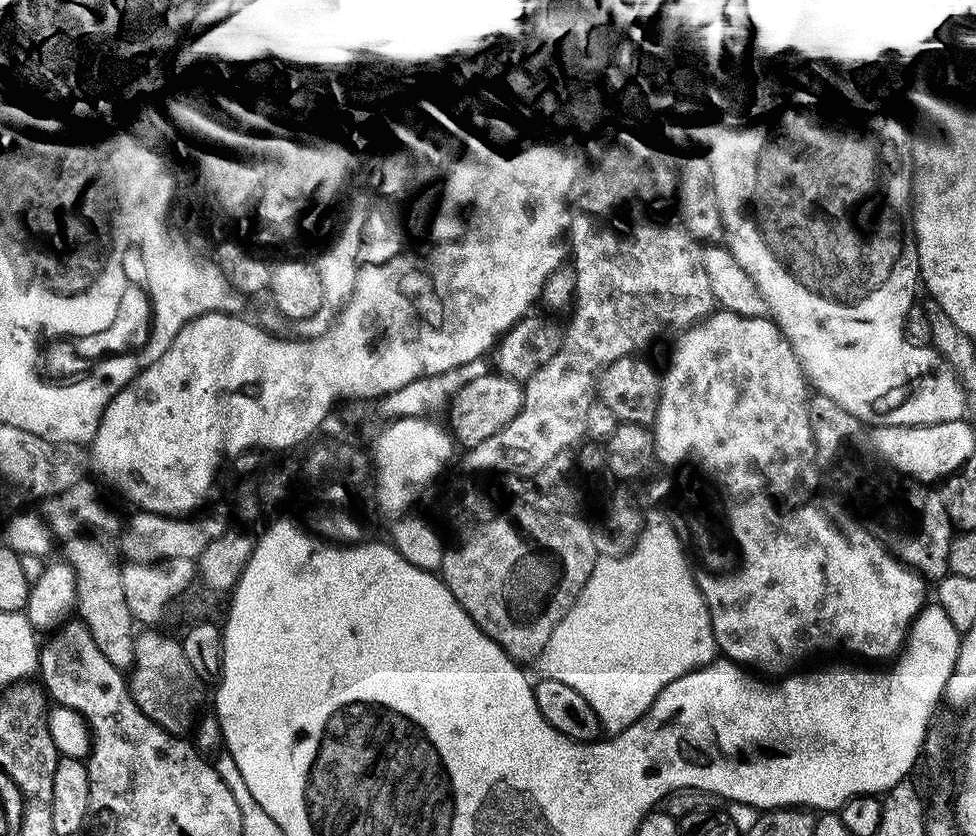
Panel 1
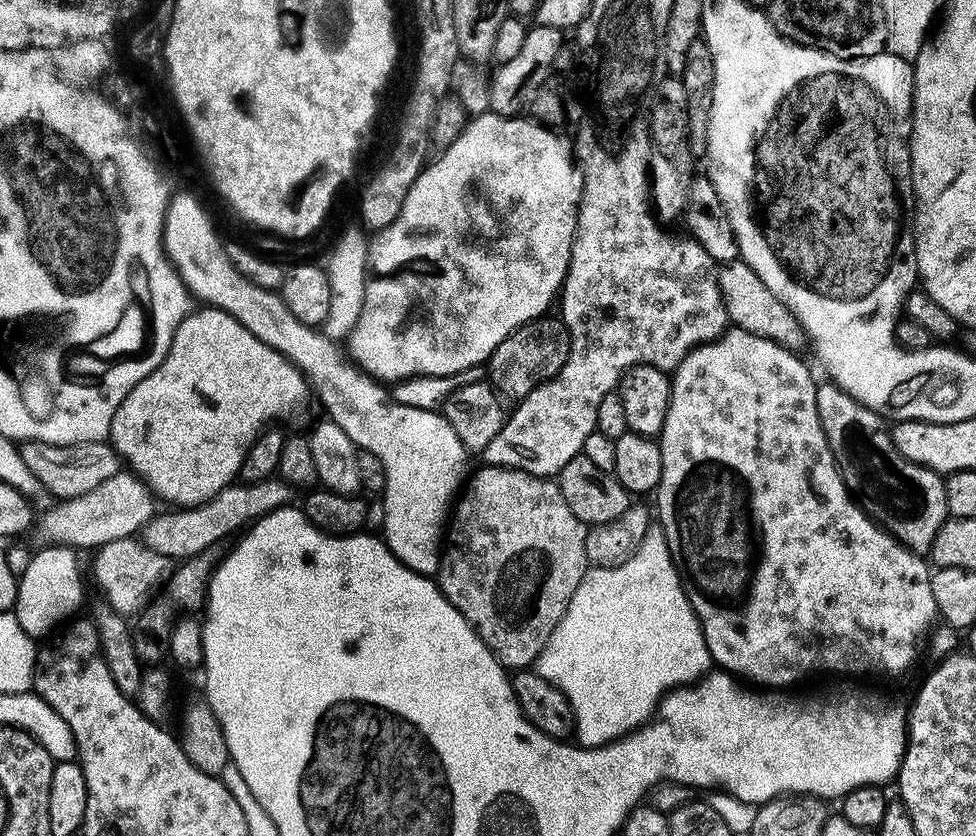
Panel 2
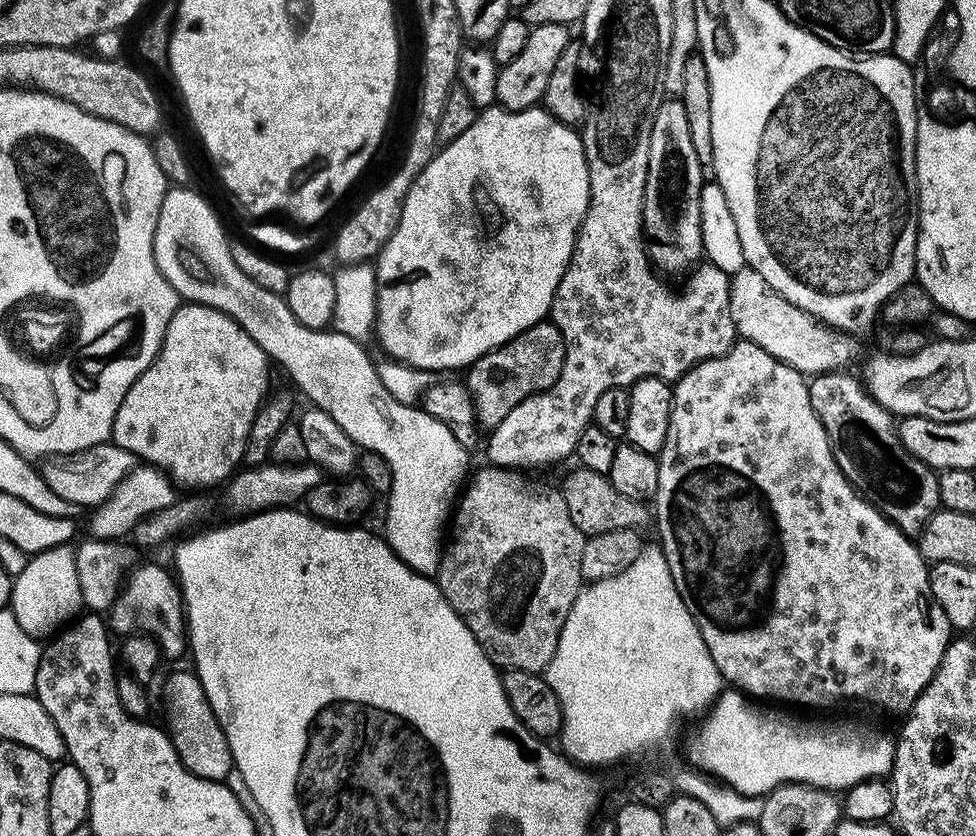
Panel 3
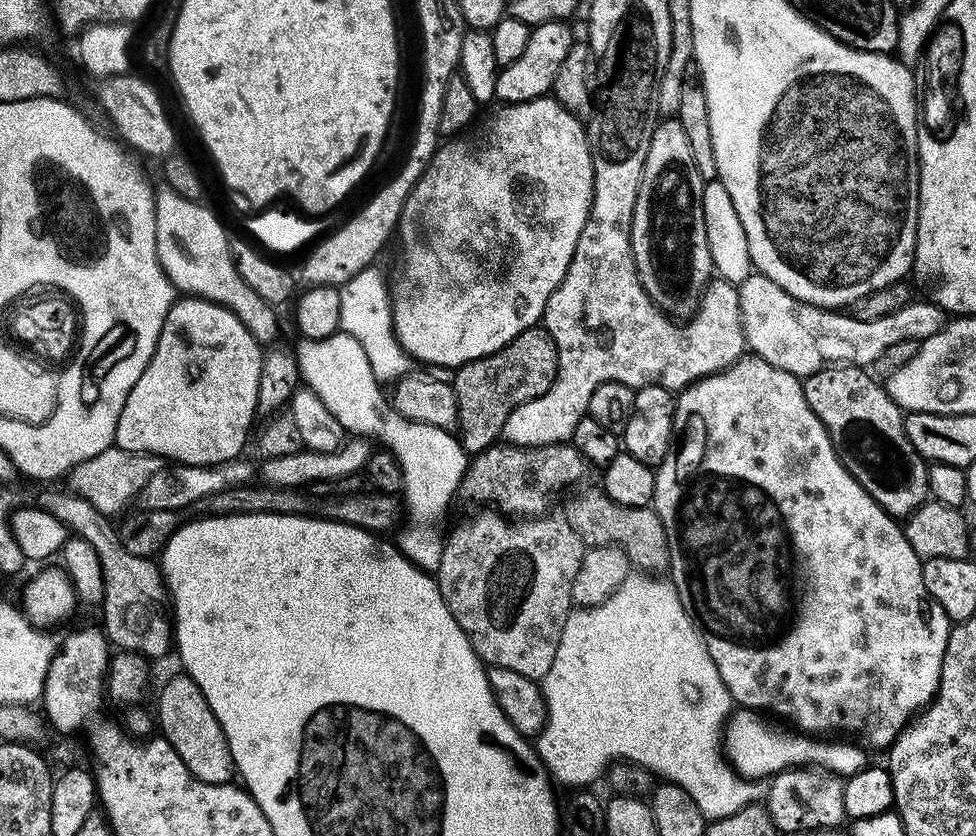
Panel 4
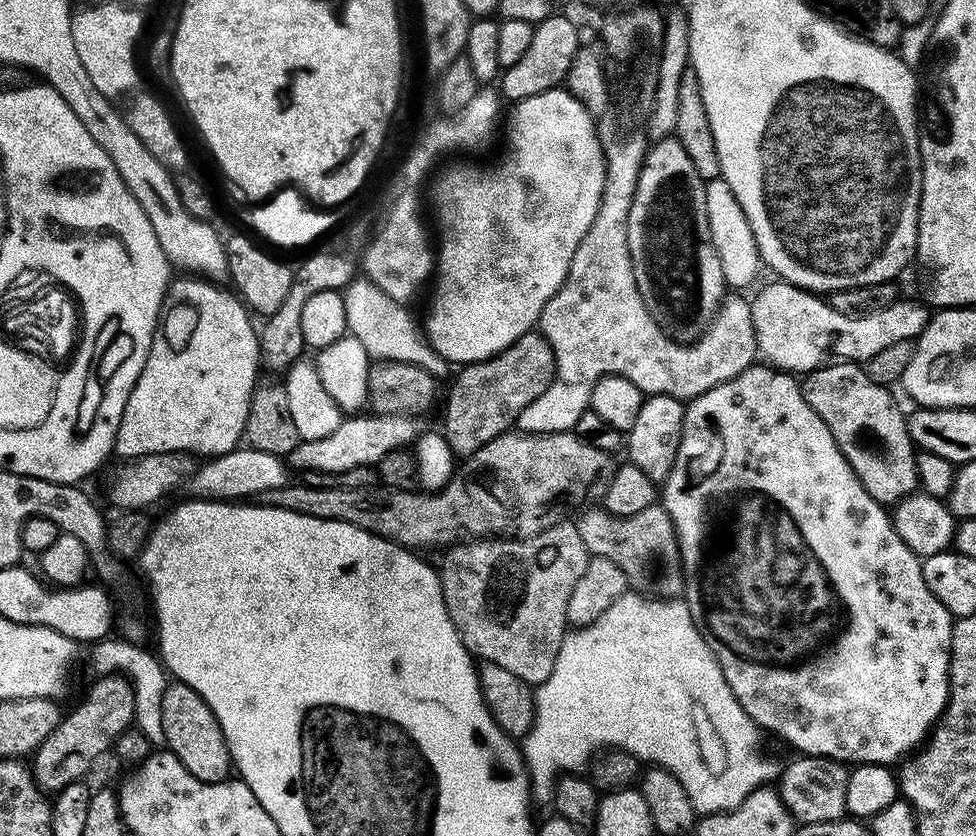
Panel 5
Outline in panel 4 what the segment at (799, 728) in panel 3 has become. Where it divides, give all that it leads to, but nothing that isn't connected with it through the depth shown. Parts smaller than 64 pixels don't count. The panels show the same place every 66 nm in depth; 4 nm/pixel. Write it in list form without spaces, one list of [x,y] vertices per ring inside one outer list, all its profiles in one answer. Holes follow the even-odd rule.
[[[740,708],[733,711],[724,729],[724,751],[728,763],[745,778],[771,778],[777,772],[785,772],[788,768],[803,768],[812,766],[825,771],[834,772],[845,778],[853,776],[855,772],[865,767],[865,749],[852,744],[831,744],[828,738],[813,738],[808,734],[801,734],[788,726],[765,718],[761,713],[750,709]]]

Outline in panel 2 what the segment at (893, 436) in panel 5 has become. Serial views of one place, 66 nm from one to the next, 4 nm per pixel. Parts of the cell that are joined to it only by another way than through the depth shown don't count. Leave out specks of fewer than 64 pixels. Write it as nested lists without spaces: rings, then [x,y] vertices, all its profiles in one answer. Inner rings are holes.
[[[824,382],[817,387],[816,405],[822,430],[828,439],[832,457],[836,460],[836,469],[840,472],[848,491],[853,497],[858,498],[860,509],[911,552],[931,553],[938,530],[950,519],[946,506],[945,477],[941,473],[907,460],[894,446],[884,417],[850,398],[850,394],[843,392],[836,384]]]

